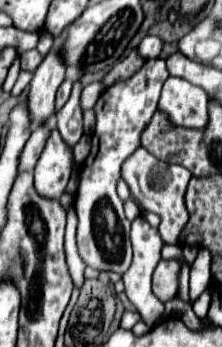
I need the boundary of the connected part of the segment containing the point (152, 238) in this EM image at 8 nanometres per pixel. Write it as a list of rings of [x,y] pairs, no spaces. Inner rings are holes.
[[[136,217],[132,221],[132,233],[130,233],[130,241],[132,241],[132,249],[134,249],[134,259],[132,259],[132,265],[130,269],[122,275],[124,279],[124,291],[126,291],[126,297],[130,299],[130,303],[138,309],[138,313],[142,315],[142,321],[148,325],[148,327],[154,327],[154,323],[158,323],[160,319],[165,319],[167,313],[165,306],[160,303],[152,291],[150,291],[150,279],[152,279],[152,273],[160,261],[160,251],[162,251],[162,237],[158,235],[158,229],[152,229],[142,217]]]

